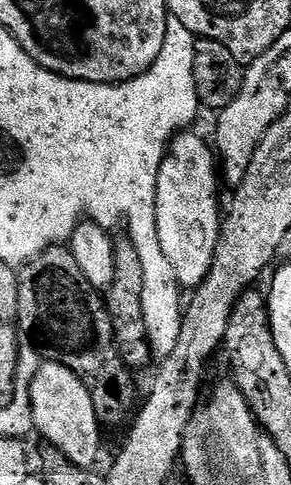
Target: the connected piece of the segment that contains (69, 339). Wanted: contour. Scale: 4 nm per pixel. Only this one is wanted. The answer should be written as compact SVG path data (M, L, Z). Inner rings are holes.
M51 246L30 261L21 269L18 285L20 286L20 310L17 327L24 333L25 339L38 349L46 360L56 362L60 366L68 366L76 378L88 386L92 394L92 406L96 406L96 414L103 425L122 424L131 419L140 400L138 388L134 385L135 373L124 362L114 337L114 319L106 309L105 299L99 289L93 288L84 278L76 258L72 258L69 247Z

